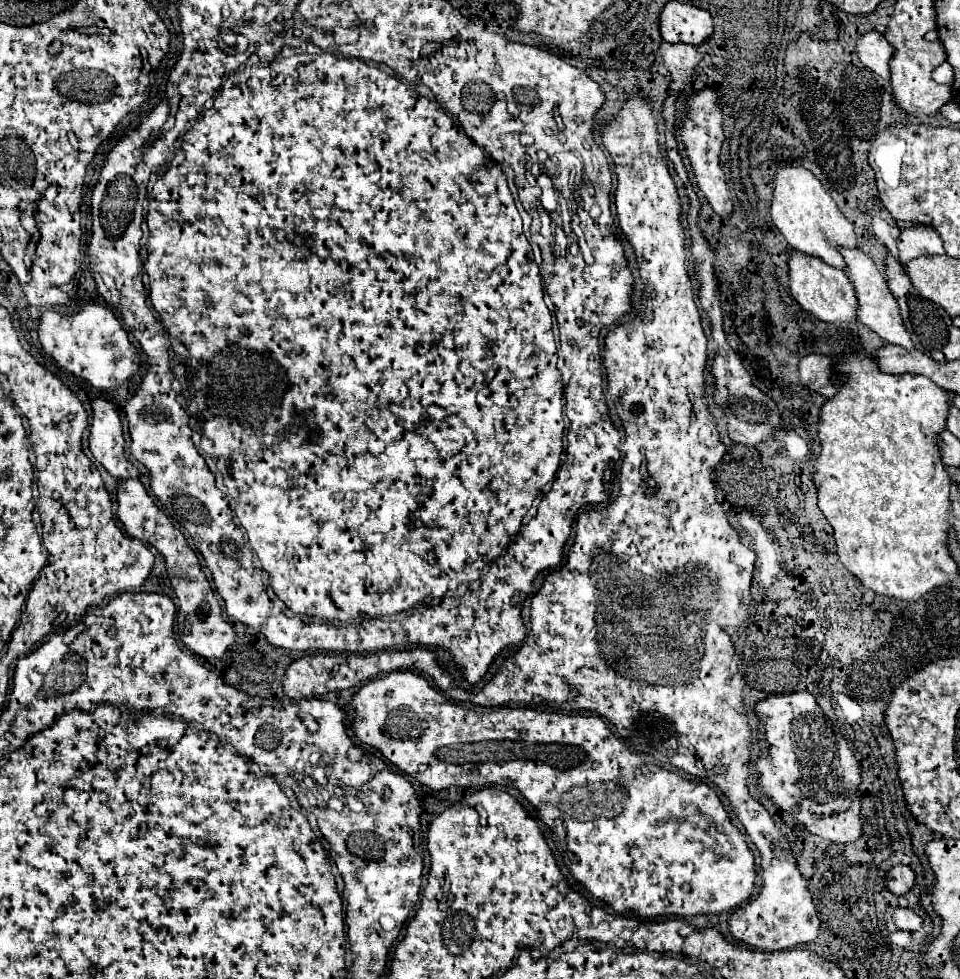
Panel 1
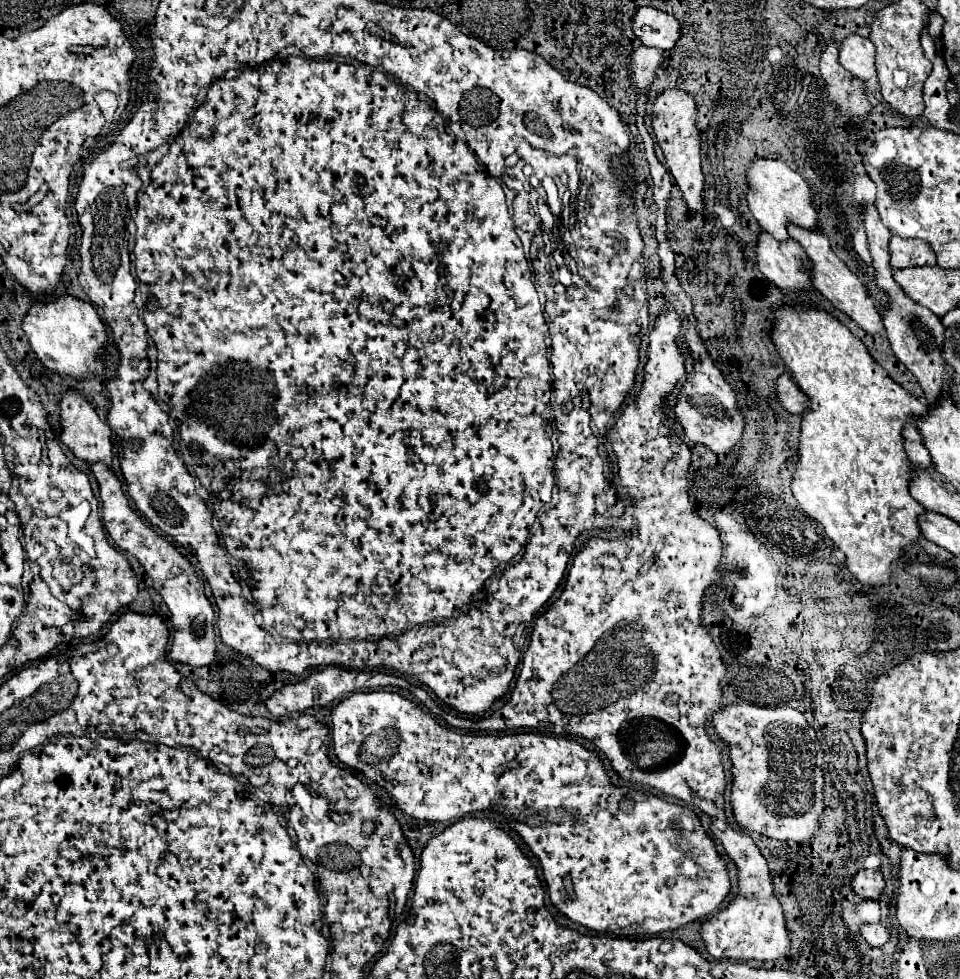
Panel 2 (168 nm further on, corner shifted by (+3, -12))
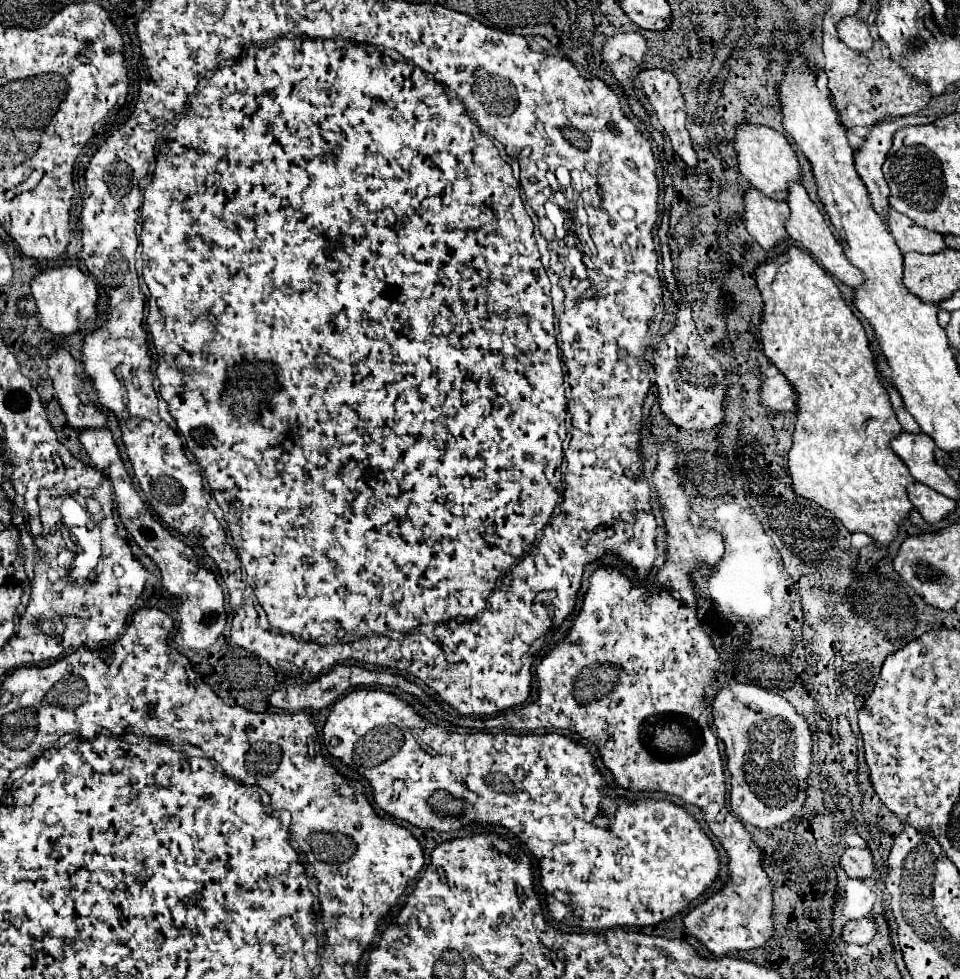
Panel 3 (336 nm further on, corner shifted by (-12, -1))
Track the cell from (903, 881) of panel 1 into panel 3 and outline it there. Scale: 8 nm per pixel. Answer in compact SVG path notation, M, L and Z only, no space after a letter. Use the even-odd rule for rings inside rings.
M848 847L840 857L840 867L846 871L848 877L854 877L854 879L864 879L874 875L874 861L868 849Z

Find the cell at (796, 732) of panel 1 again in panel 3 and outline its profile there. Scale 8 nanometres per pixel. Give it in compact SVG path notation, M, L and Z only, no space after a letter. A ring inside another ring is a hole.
M728 683L712 699L712 721L718 737L724 741L728 771L730 771L730 807L740 821L760 829L778 827L796 817L804 805L804 781L812 767L812 731L802 715L774 691L756 685Z

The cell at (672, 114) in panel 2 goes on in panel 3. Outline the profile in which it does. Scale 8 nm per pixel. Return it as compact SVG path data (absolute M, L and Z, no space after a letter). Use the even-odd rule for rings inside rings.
M642 69L642 71L638 71L636 79L638 79L638 89L644 91L644 97L646 97L648 103L652 105L652 109L654 109L654 113L656 113L656 117L658 117L662 129L664 129L664 133L670 137L676 155L678 155L688 167L696 167L698 159L696 159L694 147L692 147L690 133L686 131L684 101L682 101L682 95L680 95L676 77L674 77L672 73L668 73L668 71L662 71L662 69Z

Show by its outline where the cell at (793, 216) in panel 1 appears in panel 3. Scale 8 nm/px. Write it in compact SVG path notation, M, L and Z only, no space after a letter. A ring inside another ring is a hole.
M740 123L734 133L734 149L738 153L738 169L748 179L750 185L766 193L766 197L776 201L786 201L788 183L800 181L800 165L794 149L786 141L786 137L766 125L750 125Z

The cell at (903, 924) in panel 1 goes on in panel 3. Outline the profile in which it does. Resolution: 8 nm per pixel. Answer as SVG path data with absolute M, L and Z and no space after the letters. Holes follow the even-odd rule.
M862 917L856 921L848 921L842 927L842 941L846 945L866 945L872 941L874 933L876 933L874 921L868 917Z

